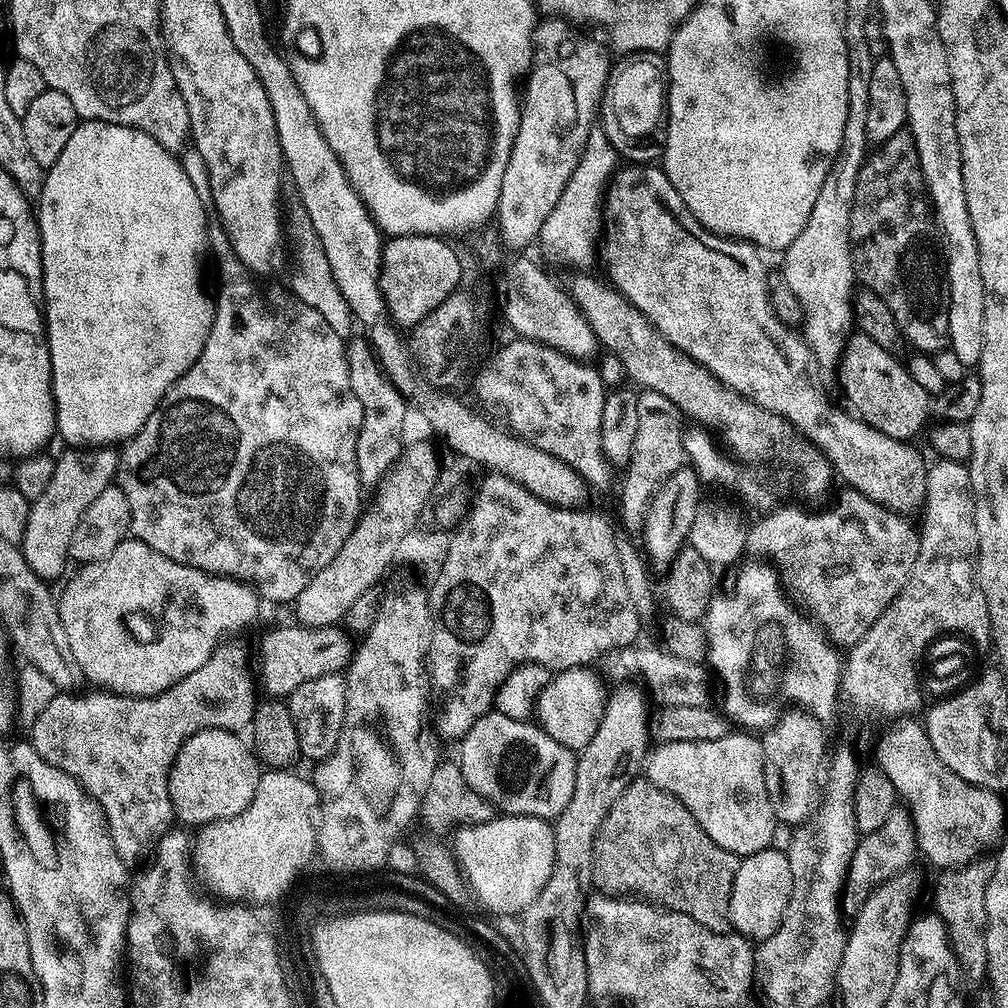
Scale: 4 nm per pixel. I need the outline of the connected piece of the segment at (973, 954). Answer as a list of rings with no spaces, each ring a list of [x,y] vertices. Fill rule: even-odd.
[[[987,855],[977,856],[969,864],[958,868],[946,868],[939,873],[936,889],[932,892],[932,900],[936,903],[935,915],[942,918],[948,931],[948,941],[965,981],[975,986],[985,983],[988,975],[988,959],[986,958],[986,886],[990,886],[990,878],[994,874],[995,859]]]

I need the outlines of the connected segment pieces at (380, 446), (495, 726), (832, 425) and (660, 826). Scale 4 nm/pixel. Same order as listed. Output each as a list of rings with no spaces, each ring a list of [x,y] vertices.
[[[349,339],[346,351],[350,384],[354,386],[354,394],[358,394],[358,402],[362,402],[362,426],[358,430],[358,446],[356,447],[358,474],[361,485],[365,489],[372,490],[395,466],[396,459],[406,447],[404,423],[408,420],[410,408],[403,394],[389,382],[388,376],[380,368],[380,364],[372,352],[372,345],[368,343],[367,339]]]
[[[490,711],[459,741],[460,757],[458,763],[466,782],[482,798],[486,798],[501,813],[509,816],[537,816],[551,821],[566,810],[566,802],[570,802],[570,794],[574,794],[574,774],[576,773],[577,753],[573,749],[562,746],[546,734],[539,723],[532,720],[515,720],[506,718],[506,714]]]
[[[652,162],[624,167],[609,180],[602,205],[602,239],[598,244],[598,260],[608,271],[607,283],[625,296],[679,352],[701,364],[739,396],[745,396],[762,410],[770,410],[790,422],[809,444],[832,463],[833,473],[839,479],[841,476],[847,487],[866,494],[866,498],[892,512],[919,513],[924,507],[928,477],[928,468],[919,450],[911,448],[911,443],[895,440],[874,430],[843,407],[835,408],[828,401],[827,394],[820,389],[812,373],[812,351],[808,349],[803,335],[775,313],[765,257],[759,256],[754,266],[750,268],[748,264],[746,270],[720,254],[702,248],[688,236],[684,226],[672,216],[670,208],[656,196],[658,192],[668,192],[672,184],[663,167]]]
[[[637,778],[633,780],[630,786],[626,786],[626,790],[620,795],[618,802],[614,802],[614,806],[610,806],[610,810],[598,830],[596,841],[594,842],[594,850],[592,851],[592,883],[601,893],[609,896],[631,894],[633,897],[647,900],[661,908],[667,908],[670,912],[688,910],[688,916],[694,918],[694,922],[706,926],[706,930],[727,932],[730,928],[728,922],[730,900],[724,900],[724,898],[726,898],[726,892],[730,892],[732,889],[730,887],[730,878],[736,877],[741,857],[734,855],[732,852],[722,850],[722,846],[718,846],[718,850],[716,850],[717,846],[718,842],[714,842],[710,838],[710,834],[706,834],[706,830],[702,830],[702,826],[698,826],[694,814],[690,814],[690,810],[686,810],[686,806],[682,806],[682,802],[678,798],[674,798],[674,794],[666,794],[666,790],[658,790],[658,786],[651,784],[647,778]]]

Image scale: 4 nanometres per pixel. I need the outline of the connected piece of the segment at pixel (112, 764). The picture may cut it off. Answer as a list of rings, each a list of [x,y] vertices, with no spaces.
[[[232,638],[227,642],[221,642],[214,650],[214,654],[210,654],[210,658],[204,665],[198,670],[194,670],[194,674],[186,674],[186,678],[182,678],[182,682],[170,686],[164,692],[159,692],[157,696],[120,696],[116,692],[107,690],[84,690],[79,694],[56,695],[46,706],[46,710],[42,710],[42,714],[38,714],[36,721],[30,725],[30,732],[32,732],[30,743],[34,751],[42,754],[42,758],[47,764],[58,766],[58,770],[73,776],[84,787],[85,792],[96,799],[97,806],[104,811],[104,816],[108,820],[110,838],[114,842],[114,850],[118,850],[118,858],[122,858],[125,864],[132,866],[135,865],[135,860],[142,859],[141,861],[143,861],[155,849],[156,843],[173,827],[174,813],[170,802],[170,794],[168,793],[168,771],[172,769],[172,763],[178,754],[178,750],[182,750],[184,743],[194,733],[201,732],[204,728],[225,728],[227,732],[243,733],[243,728],[245,731],[251,725],[256,713],[258,703],[256,692],[258,694],[257,681],[253,678],[253,675],[251,678],[248,674],[248,652],[236,641],[236,638]]]

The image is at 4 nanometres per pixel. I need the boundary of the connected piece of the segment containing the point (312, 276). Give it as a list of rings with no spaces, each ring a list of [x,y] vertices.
[[[299,202],[293,203],[292,209],[287,209],[286,220],[296,231],[296,237],[291,237],[290,244],[296,247],[296,277],[290,283],[292,295],[298,297],[306,306],[311,306],[322,314],[322,319],[327,322],[339,336],[347,337],[348,331],[354,328],[354,317],[346,298],[342,298],[342,290],[338,290],[338,282],[334,282],[334,274],[330,270],[330,262],[326,262],[326,250],[322,250],[322,242],[310,222],[310,214]]]

